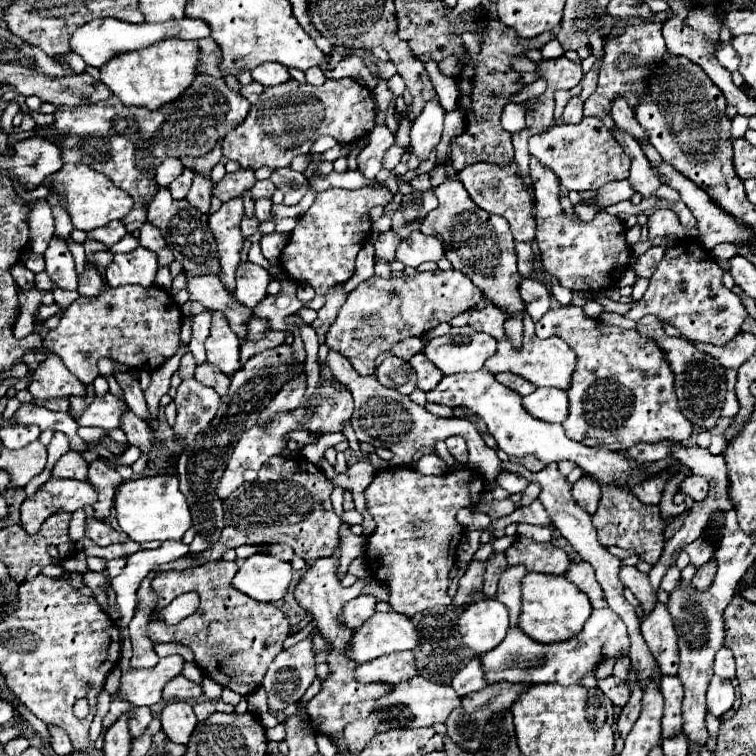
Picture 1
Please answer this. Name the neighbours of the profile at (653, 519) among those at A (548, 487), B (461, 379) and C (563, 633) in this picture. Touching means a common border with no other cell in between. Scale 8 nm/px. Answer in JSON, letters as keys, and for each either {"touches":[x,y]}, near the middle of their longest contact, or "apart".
{"A":{"touches":[596,533]},"B":{"touches":[615,486]},"C":"apart"}

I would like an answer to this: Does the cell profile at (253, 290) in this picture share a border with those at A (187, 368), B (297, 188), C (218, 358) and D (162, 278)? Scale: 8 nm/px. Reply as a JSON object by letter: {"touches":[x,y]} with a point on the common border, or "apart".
{"A":"apart","B":"apart","C":"apart","D":"apart"}

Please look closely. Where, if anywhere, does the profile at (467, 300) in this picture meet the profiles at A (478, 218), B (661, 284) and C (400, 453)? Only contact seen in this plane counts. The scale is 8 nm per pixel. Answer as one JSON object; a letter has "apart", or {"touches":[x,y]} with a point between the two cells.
{"A":{"touches":[469,280]},"B":"apart","C":{"touches":[350,363]}}

